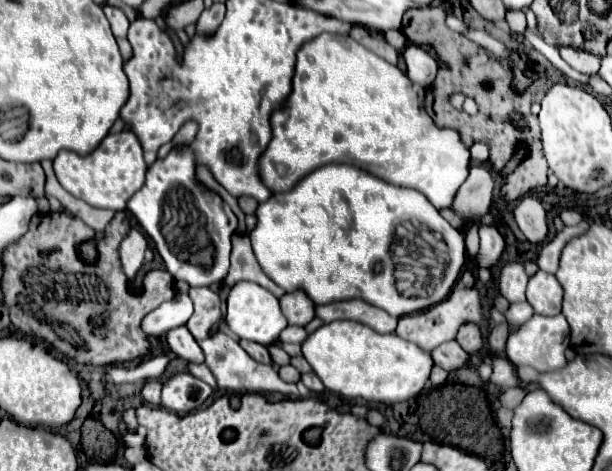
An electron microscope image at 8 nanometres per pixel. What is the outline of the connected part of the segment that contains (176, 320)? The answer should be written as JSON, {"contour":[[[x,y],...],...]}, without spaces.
{"contour":[[[178,293],[174,299],[158,305],[158,309],[150,311],[142,319],[142,331],[150,337],[160,337],[174,327],[186,325],[190,315],[192,315],[192,301],[188,293]]]}

